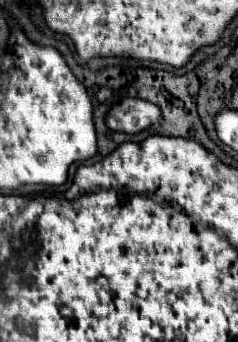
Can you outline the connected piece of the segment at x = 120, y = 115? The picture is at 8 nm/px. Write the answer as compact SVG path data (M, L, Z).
M125 97L107 113L107 127L121 133L139 133L155 123L161 123L161 109L143 99Z

